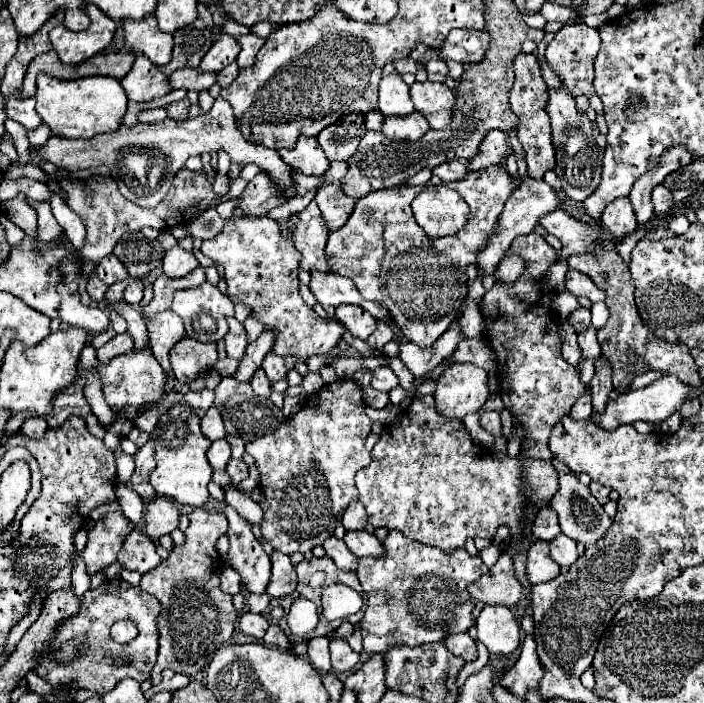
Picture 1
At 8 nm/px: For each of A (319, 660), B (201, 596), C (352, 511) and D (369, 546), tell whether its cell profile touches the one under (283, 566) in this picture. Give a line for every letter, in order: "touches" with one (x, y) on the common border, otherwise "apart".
A: apart
B: apart
C: apart
D: apart

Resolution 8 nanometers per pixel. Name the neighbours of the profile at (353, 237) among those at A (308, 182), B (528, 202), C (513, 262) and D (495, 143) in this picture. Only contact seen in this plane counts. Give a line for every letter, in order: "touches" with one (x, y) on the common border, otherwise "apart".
A: apart
B: touches (496, 223)
C: apart
D: touches (484, 167)

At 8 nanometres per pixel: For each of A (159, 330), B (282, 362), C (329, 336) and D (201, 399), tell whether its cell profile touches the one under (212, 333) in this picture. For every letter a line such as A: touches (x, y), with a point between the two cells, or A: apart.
A: touches (180, 320)
B: apart
C: touches (230, 298)
D: apart

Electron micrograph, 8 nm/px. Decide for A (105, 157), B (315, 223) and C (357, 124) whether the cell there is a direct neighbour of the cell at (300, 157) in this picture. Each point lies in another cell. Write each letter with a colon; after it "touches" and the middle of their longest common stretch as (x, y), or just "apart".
A: touches (284, 161)
B: apart
C: touches (322, 149)

